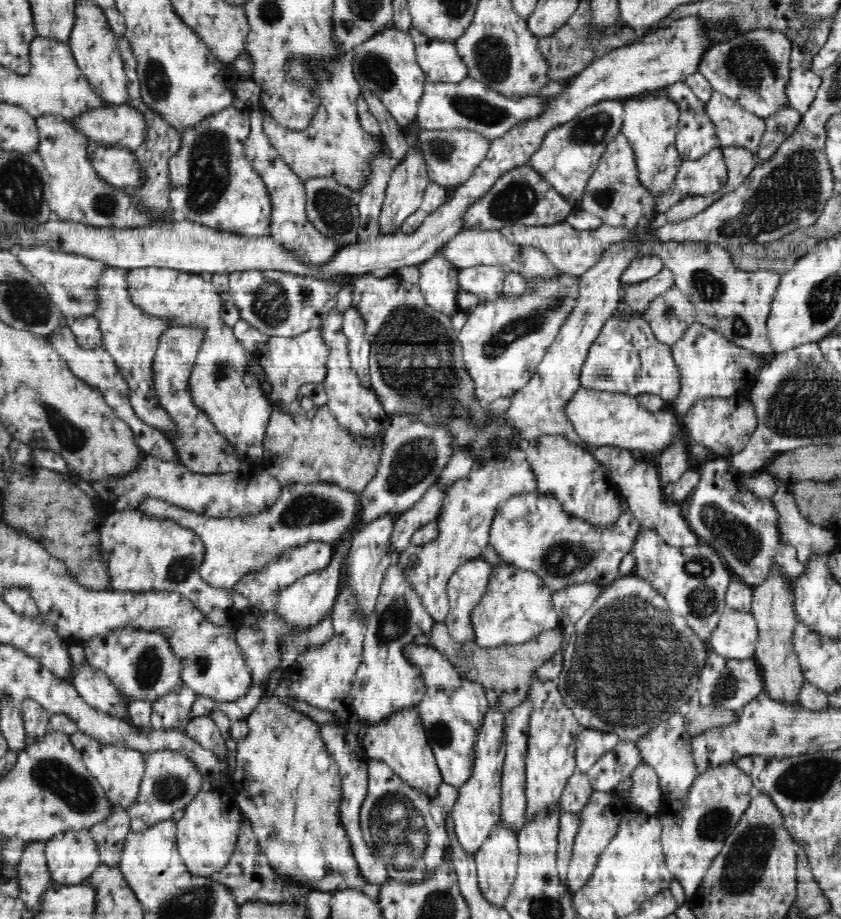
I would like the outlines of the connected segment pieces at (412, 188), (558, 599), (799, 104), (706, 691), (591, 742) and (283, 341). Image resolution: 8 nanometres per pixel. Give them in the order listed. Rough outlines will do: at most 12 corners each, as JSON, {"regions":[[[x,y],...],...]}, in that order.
{"regions":[[[422,149],[394,164],[378,220],[398,231],[430,179]],[[580,583],[553,592],[560,624],[568,629],[601,595]],[[792,63],[785,87],[788,106],[800,114],[813,103],[820,73]],[[709,653],[700,702],[733,711],[763,693],[755,659]],[[581,729],[576,770],[587,773],[620,742],[611,730]],[[319,329],[269,337],[256,351],[275,411],[322,384]]]}

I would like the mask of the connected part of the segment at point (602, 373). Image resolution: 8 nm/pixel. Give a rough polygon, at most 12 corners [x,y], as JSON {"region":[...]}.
{"region":[[623,304],[602,326],[580,387],[672,404],[672,349]]}

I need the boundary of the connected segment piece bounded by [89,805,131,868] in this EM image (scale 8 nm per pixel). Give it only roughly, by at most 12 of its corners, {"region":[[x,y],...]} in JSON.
{"region":[[112,806],[90,826],[102,865],[118,868],[130,830],[126,808]]}

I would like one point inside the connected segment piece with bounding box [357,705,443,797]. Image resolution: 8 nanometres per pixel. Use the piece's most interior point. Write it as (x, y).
(399, 741)

